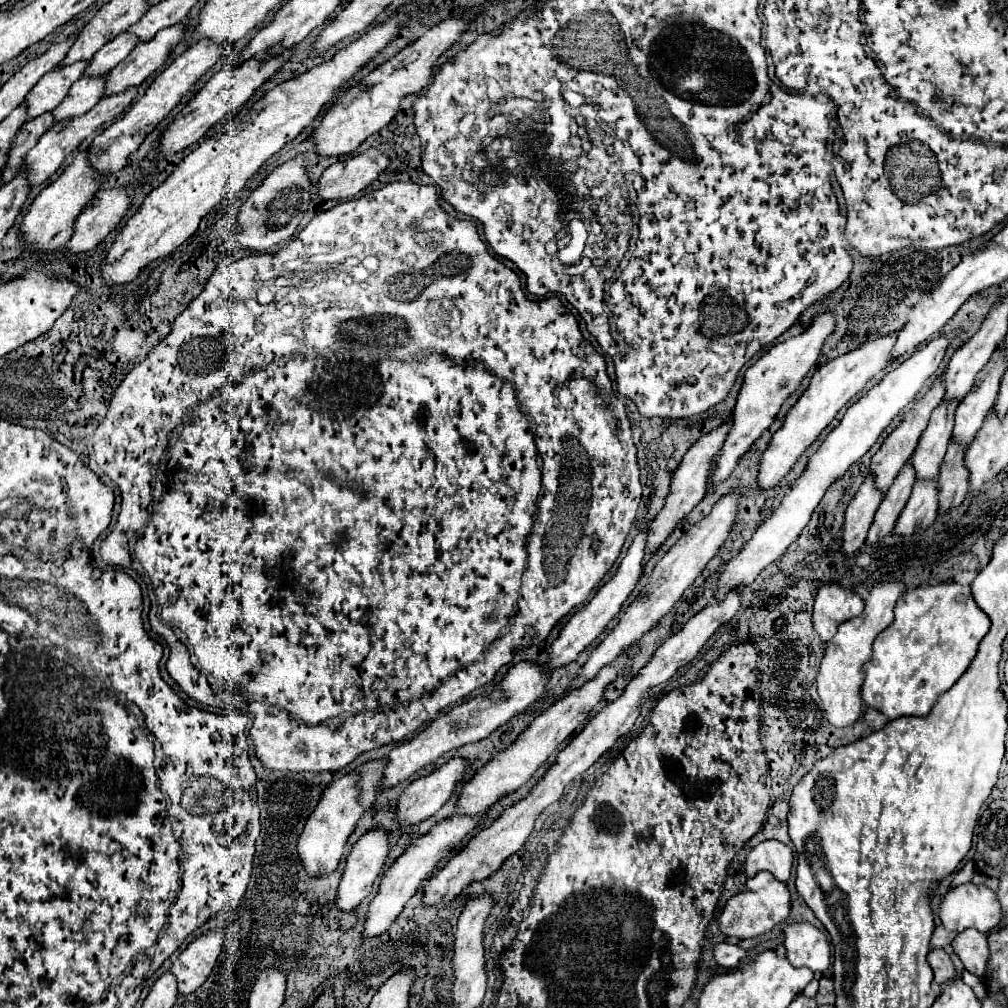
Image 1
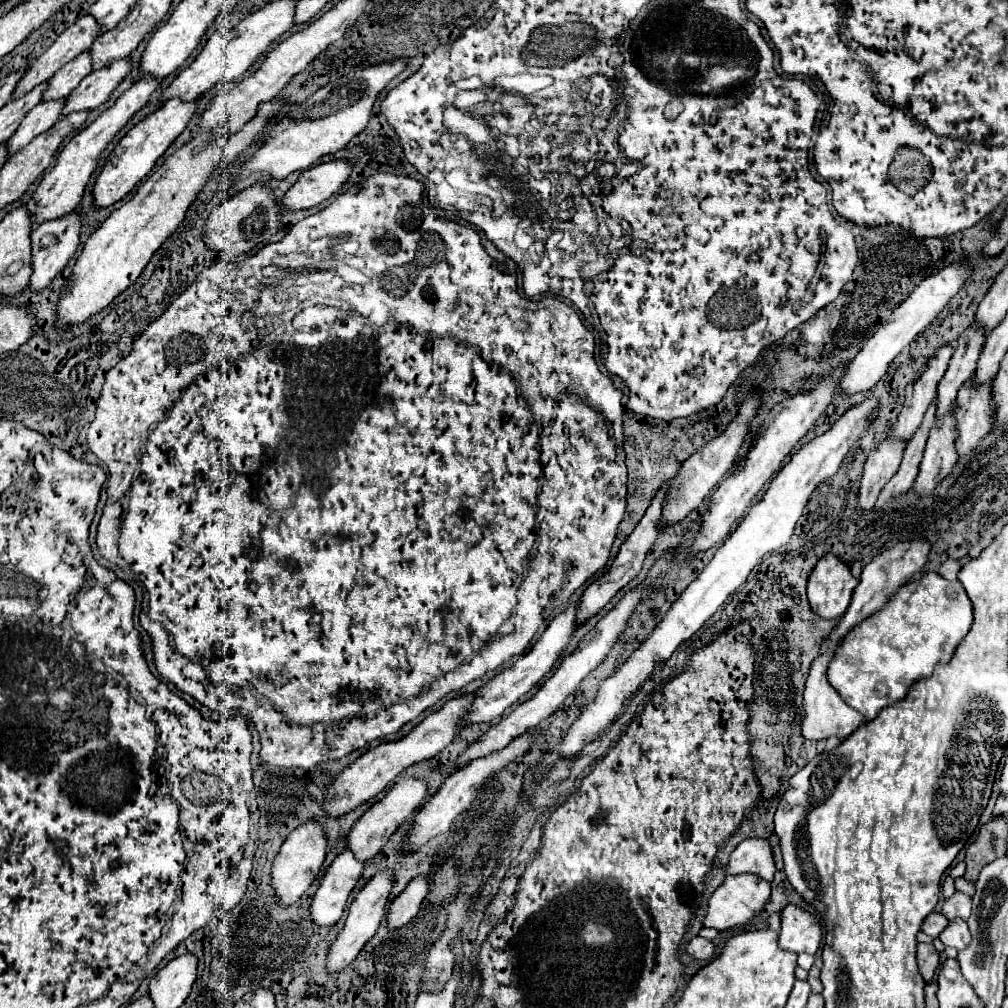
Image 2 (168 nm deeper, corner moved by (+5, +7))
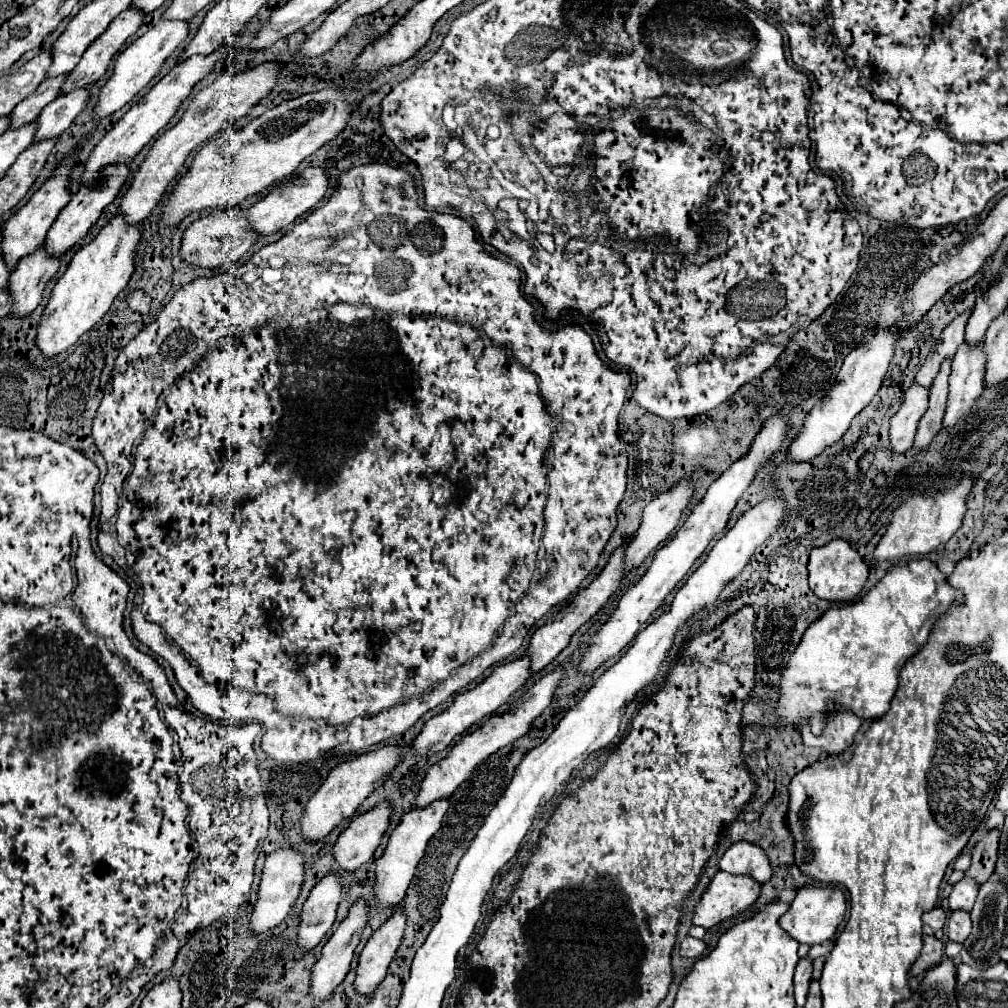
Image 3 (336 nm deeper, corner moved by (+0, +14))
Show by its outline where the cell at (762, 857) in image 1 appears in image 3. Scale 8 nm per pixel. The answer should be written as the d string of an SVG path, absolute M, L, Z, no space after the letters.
M746 841L734 843L718 859L718 867L720 867L720 871L732 873L732 875L750 875L758 883L766 883L772 875L766 853L758 845L746 843Z

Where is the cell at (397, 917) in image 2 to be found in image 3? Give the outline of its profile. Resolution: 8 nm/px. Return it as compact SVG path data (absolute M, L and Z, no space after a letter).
M396 907L394 915L370 937L370 941L362 949L354 979L354 989L358 995L372 997L376 987L386 977L388 965L394 959L394 953L402 941L404 925L406 915L402 913L402 907Z

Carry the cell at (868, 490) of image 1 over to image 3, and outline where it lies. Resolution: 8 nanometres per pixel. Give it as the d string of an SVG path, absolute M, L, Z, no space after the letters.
M916 381L904 393L904 401L898 413L890 419L890 441L894 451L906 451L914 443L914 433L918 429L918 421L928 405L928 389L918 385Z

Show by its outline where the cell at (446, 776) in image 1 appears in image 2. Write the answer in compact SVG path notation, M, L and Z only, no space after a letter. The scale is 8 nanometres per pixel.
M401 778L379 802L375 802L361 818L359 822L351 828L349 838L347 838L347 846L353 850L353 854L359 860L371 860L389 840L389 836L413 814L417 812L423 802L427 800L427 782L425 778Z

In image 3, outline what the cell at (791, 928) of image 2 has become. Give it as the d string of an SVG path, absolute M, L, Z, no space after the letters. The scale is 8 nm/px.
M828 885L802 887L798 889L794 901L790 903L790 909L780 917L780 925L796 941L806 943L806 945L818 945L832 939L832 935L836 933L838 925L844 919L844 913L846 913L846 895L842 889L828 887Z

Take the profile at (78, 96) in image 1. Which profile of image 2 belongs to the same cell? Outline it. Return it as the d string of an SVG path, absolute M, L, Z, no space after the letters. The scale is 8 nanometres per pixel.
M49 100L43 104L37 104L21 122L21 126L17 128L17 132L9 138L9 156L15 154L19 148L23 148L23 144L29 144L37 134L47 132L51 126L55 126L61 118L63 118L63 108L65 108L65 100Z

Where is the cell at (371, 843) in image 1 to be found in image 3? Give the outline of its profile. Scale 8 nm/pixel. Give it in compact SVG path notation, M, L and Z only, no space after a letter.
M332 873L332 875L326 875L310 891L300 913L300 925L298 925L298 937L296 937L296 943L302 949L302 953L308 953L310 949L314 949L332 927L336 919L338 901L342 897L340 889L342 889L340 877Z

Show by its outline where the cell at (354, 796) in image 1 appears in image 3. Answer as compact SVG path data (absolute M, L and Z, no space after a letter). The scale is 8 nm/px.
M278 849L266 857L266 863L262 869L262 879L258 885L258 899L254 903L252 917L248 923L250 935L258 935L268 929L274 929L276 925L280 925L286 919L286 915L290 913L290 907L294 905L294 901L300 893L300 887L304 881L302 871L304 871L304 859L294 849Z

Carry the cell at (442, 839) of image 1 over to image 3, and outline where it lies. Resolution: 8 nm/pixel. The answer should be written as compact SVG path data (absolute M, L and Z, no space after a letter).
M362 899L350 909L350 915L340 923L340 927L334 931L334 935L326 941L326 945L322 947L322 957L316 961L316 965L312 967L312 983L310 983L310 997L318 999L318 1001L326 1001L334 995L336 987L344 981L344 977L350 971L350 963L354 957L354 949L360 941L362 929L368 921L368 903L364 903Z

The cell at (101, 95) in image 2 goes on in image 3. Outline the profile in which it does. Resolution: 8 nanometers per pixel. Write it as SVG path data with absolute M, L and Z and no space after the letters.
M90 87L76 89L74 93L68 95L60 95L52 103L48 103L36 119L36 133L32 145L60 137L72 125L76 115L84 109L88 95L90 95Z

